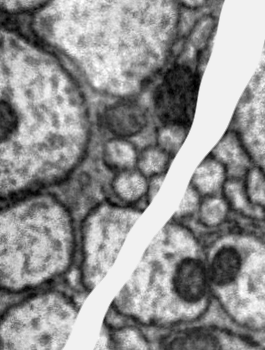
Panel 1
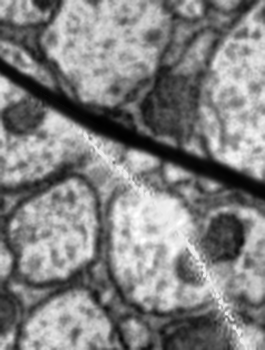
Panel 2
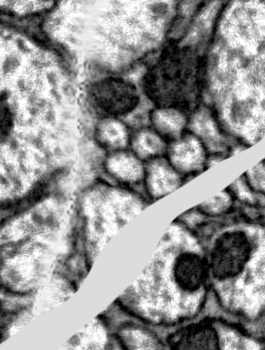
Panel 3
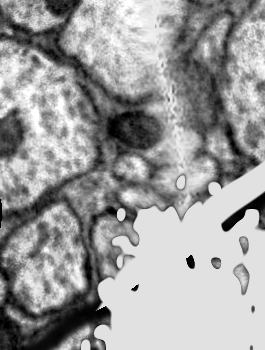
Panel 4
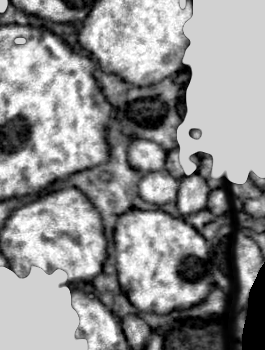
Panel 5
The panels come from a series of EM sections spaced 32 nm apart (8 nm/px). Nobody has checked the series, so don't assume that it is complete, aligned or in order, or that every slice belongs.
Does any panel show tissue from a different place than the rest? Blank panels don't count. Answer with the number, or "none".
none

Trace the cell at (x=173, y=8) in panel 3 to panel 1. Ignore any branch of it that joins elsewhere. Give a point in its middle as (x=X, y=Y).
(x=121, y=31)

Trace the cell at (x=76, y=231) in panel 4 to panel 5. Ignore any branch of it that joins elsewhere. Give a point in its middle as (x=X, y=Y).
(x=53, y=242)

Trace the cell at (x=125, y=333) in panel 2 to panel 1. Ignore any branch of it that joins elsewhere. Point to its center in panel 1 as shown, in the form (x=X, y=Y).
(x=131, y=343)

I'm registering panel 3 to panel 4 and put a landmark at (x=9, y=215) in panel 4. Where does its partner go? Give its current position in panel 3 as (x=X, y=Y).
(x=1, y=205)

